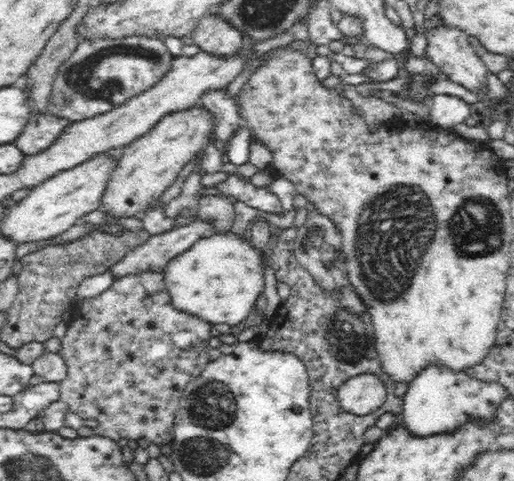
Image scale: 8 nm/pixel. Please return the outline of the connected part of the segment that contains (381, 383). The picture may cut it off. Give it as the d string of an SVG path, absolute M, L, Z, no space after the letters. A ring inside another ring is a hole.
M359 374L341 383L336 399L348 414L362 417L385 402L387 381L376 374Z

